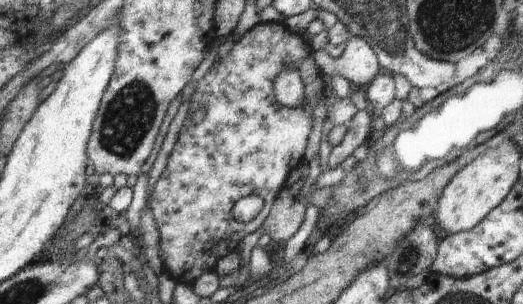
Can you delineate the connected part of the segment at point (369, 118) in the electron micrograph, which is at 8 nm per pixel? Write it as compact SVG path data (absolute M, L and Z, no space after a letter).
M370 109L358 111L356 116L348 122L350 126L344 140L338 146L332 147L328 159L328 168L334 169L336 166L340 166L360 144L368 143L370 132L373 130L374 115Z

